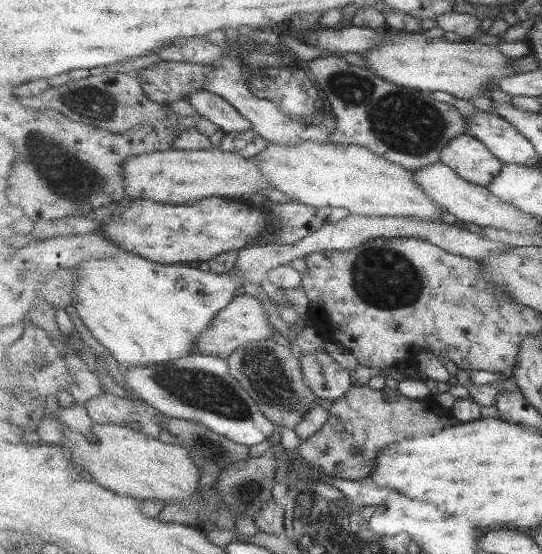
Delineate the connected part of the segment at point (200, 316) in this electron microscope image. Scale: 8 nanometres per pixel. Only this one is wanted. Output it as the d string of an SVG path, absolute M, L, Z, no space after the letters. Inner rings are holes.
M126 251L105 258L81 261L72 270L75 270L77 287L73 293L72 305L85 327L99 341L98 343L112 353L121 368L166 365L175 359L198 353L195 347L199 335L209 330L216 314L233 301L238 287L243 285L236 270L217 274L211 270L201 271L179 264L156 263L154 260Z

